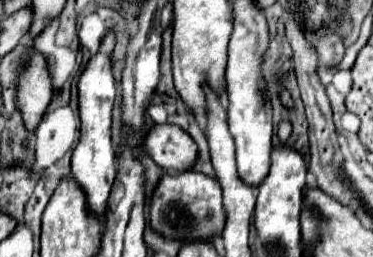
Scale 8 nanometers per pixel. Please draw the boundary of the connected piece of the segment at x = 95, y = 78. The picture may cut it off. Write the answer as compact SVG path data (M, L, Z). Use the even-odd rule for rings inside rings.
M115 33L103 37L99 51L89 59L87 67L83 69L77 89L79 89L79 117L81 117L81 137L77 147L73 149L71 157L71 173L79 181L79 185L87 193L87 203L93 213L103 221L105 215L105 201L109 197L109 189L113 187L115 175L115 151L111 145L111 111L117 95L113 67L111 67L111 53L115 47Z

